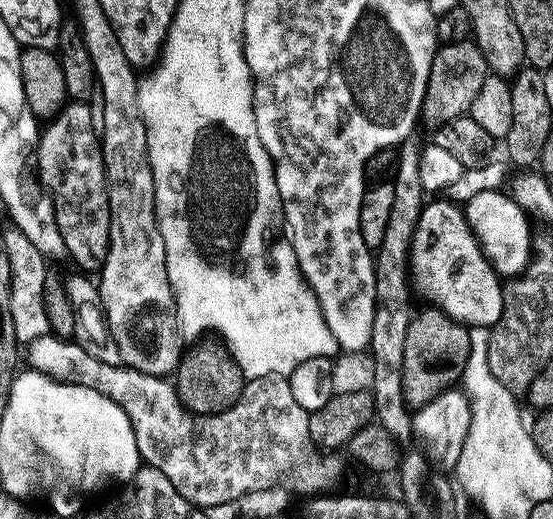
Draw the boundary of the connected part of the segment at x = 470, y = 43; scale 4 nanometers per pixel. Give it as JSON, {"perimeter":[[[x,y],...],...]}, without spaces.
{"perimeter":[[[472,39],[446,43],[438,47],[431,62],[431,74],[425,85],[425,97],[421,103],[420,123],[426,124],[430,130],[442,128],[455,118],[466,115],[483,82],[491,75],[488,62]]]}

